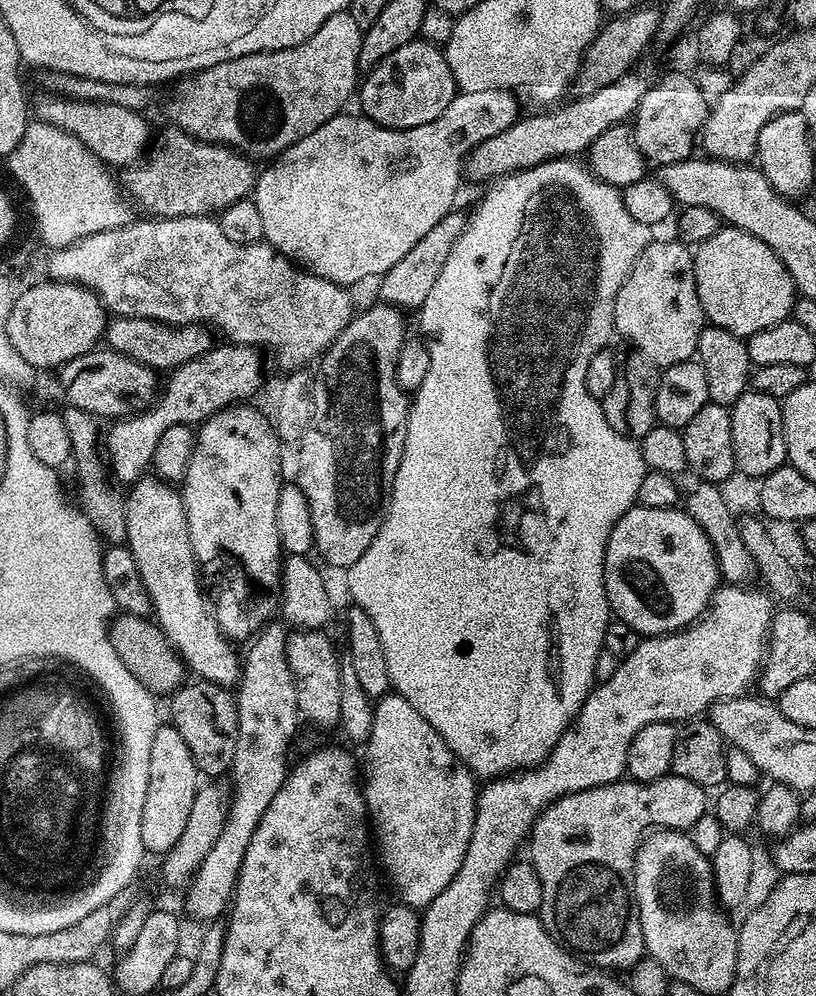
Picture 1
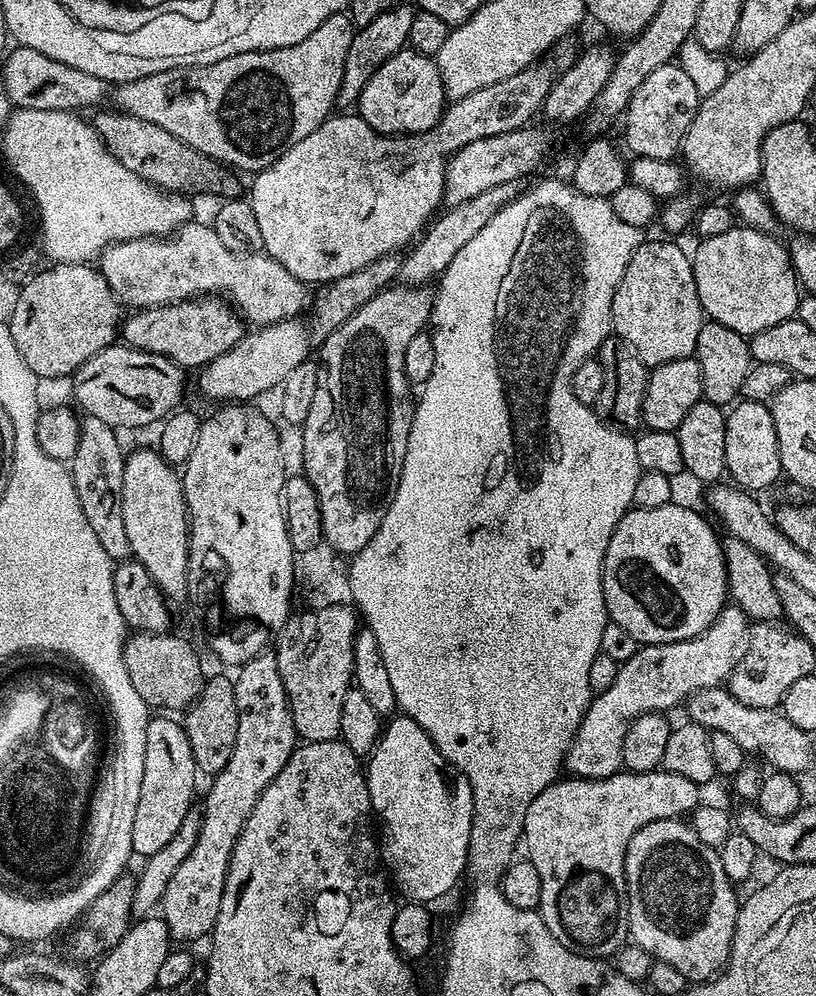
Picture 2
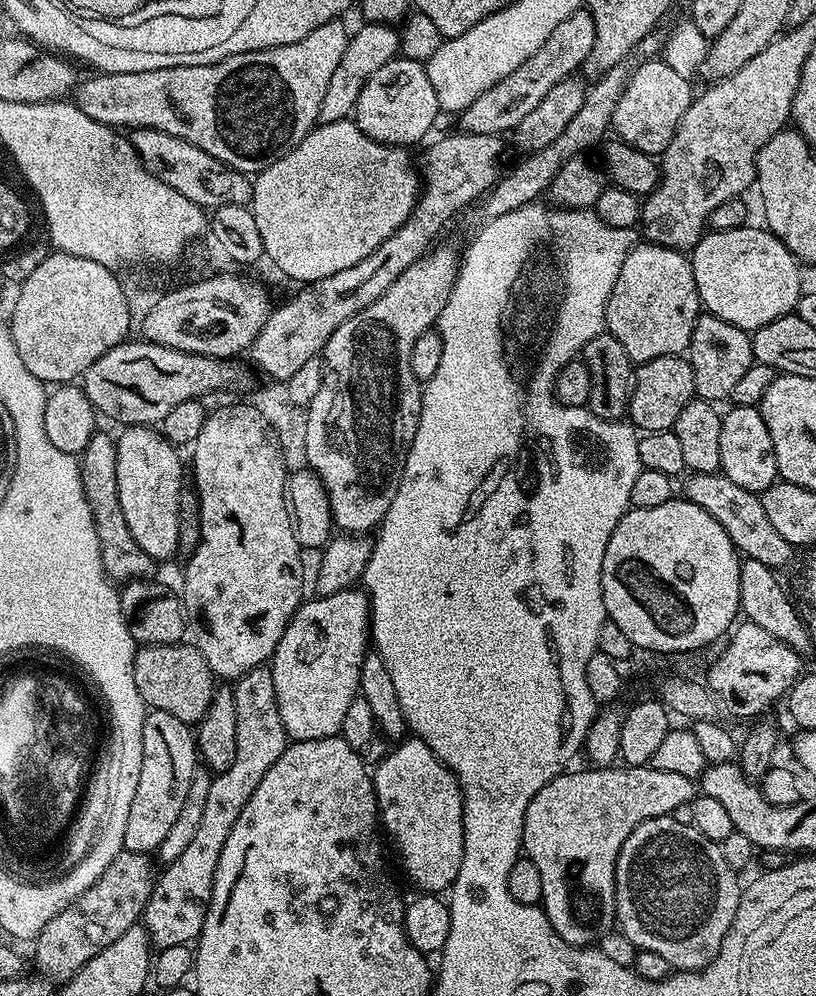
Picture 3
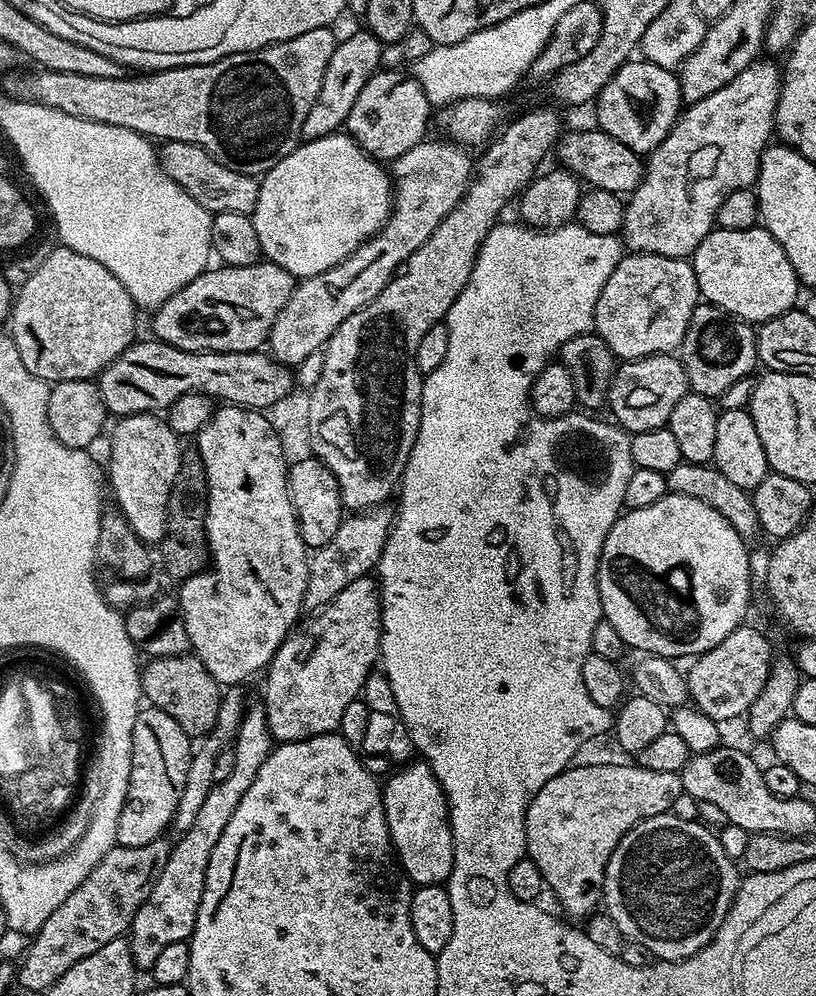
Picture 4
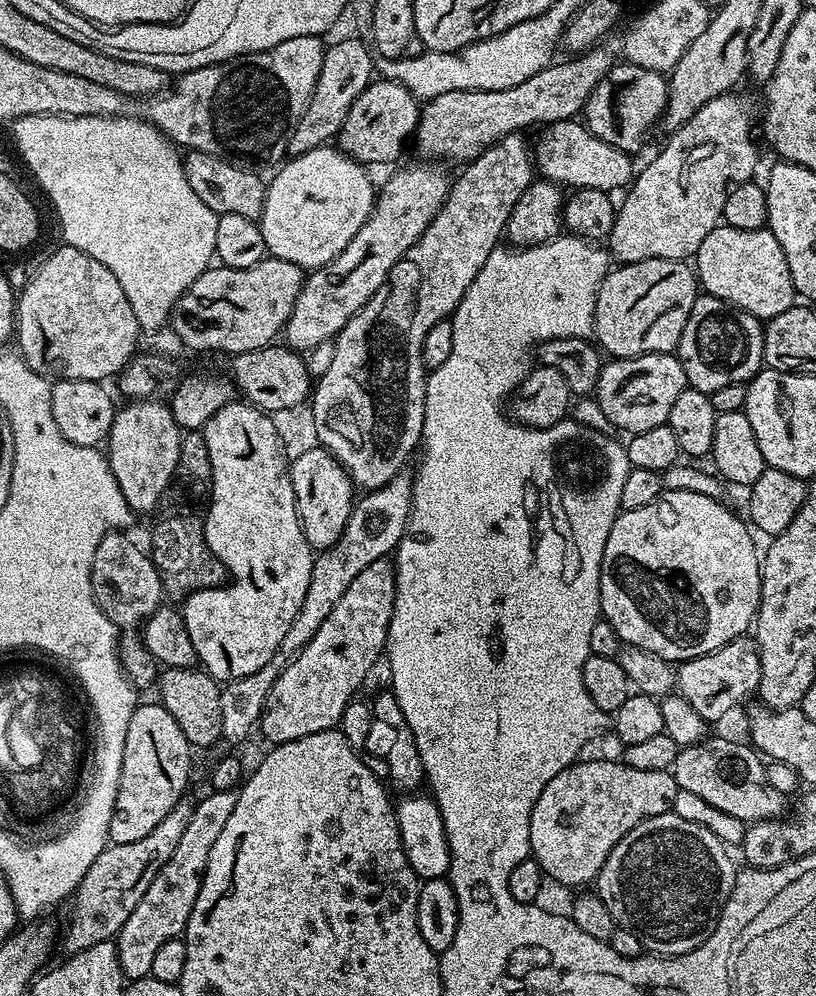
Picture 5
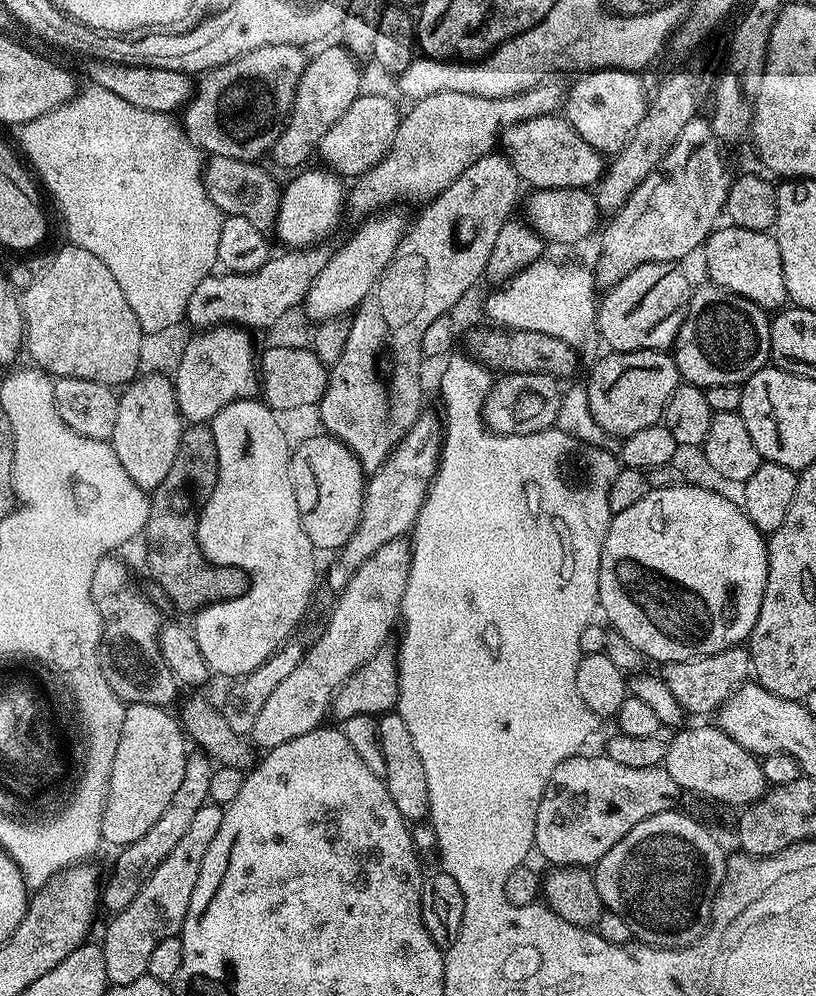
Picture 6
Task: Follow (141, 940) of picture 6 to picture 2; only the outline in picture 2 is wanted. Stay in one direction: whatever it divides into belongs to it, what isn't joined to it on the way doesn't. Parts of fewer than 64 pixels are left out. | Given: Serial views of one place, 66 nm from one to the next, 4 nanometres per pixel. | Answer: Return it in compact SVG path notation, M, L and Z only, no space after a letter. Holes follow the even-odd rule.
M265 650L239 665L232 685L234 686L234 702L238 706L238 738L234 742L234 754L230 754L230 762L217 776L211 777L208 793L204 796L204 808L200 818L198 842L194 842L194 850L186 854L182 866L174 870L174 878L166 882L166 892L162 894L159 915L168 928L168 935L176 940L200 940L211 933L214 922L218 918L218 910L222 906L222 890L226 886L226 874L230 866L230 858L234 854L234 846L266 786L278 778L278 774L286 766L290 754L298 746L298 737L294 730L294 718L290 714L290 706L286 698L286 686L282 686L282 674L278 674L278 662L275 651Z

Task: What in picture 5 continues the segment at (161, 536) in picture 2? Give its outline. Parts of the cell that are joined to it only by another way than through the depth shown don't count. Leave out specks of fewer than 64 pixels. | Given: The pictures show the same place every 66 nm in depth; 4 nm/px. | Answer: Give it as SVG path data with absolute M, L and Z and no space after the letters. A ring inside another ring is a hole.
M163 399L134 400L125 405L117 411L108 432L108 465L133 513L152 514L157 511L162 494L168 489L174 466L178 466L182 429L174 422L171 407Z

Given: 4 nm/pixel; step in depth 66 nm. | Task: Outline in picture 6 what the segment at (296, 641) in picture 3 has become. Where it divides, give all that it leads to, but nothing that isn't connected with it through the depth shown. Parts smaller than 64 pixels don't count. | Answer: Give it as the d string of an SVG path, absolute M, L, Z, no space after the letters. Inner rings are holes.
M401 538L394 542L386 542L386 546L374 550L374 554L370 554L370 558L366 558L366 562L362 562L362 566L354 570L350 582L346 582L344 589L335 597L336 605L333 606L332 613L329 614L328 621L320 632L320 637L313 644L307 645L302 662L294 666L294 671L271 692L268 701L262 705L258 719L254 721L254 730L250 733L251 743L257 749L267 750L274 746L282 746L282 742L290 742L290 738L310 734L310 730L325 723L324 715L326 717L329 715L336 691L344 685L346 678L350 678L350 674L354 674L354 670L361 668L380 647L388 642L388 634L391 630L393 633L397 627L411 557L411 543Z

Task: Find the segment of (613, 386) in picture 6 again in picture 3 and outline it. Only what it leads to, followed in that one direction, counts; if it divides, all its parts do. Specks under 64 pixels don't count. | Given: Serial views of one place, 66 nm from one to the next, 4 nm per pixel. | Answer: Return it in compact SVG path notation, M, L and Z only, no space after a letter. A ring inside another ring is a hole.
M683 355L654 358L635 369L632 381L632 393L628 396L628 411L626 416L637 429L644 432L667 432L675 429L678 414L682 414L682 410L695 396L694 370L688 365L687 359Z

